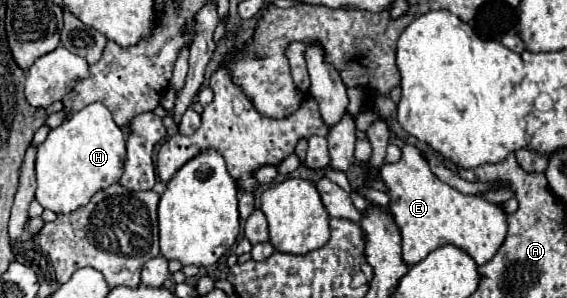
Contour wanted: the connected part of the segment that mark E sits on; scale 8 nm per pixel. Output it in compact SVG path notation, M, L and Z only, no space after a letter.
M403 145L403 157L401 161L389 165L385 163L379 171L381 181L387 185L389 189L389 205L387 211L393 215L393 221L399 225L399 233L403 239L403 261L407 265L415 265L419 261L423 261L433 249L443 247L443 245L455 245L459 249L463 249L469 257L473 257L473 261L477 265L483 265L485 261L491 261L493 255L497 253L497 249L501 247L501 243L505 241L505 233L507 233L507 215L501 207L487 203L485 199L477 197L477 195L463 195L459 191L455 191L453 187L441 183L429 169L427 161L423 159L421 151L415 145Z

